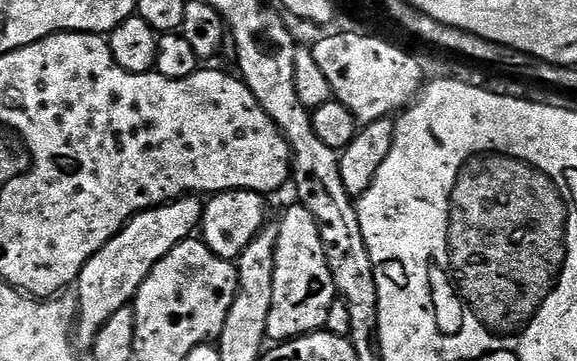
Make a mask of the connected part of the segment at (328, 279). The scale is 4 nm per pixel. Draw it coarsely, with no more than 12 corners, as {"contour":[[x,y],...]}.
{"contour":[[292,204],[277,222],[267,337],[318,334],[337,300],[321,232]]}

